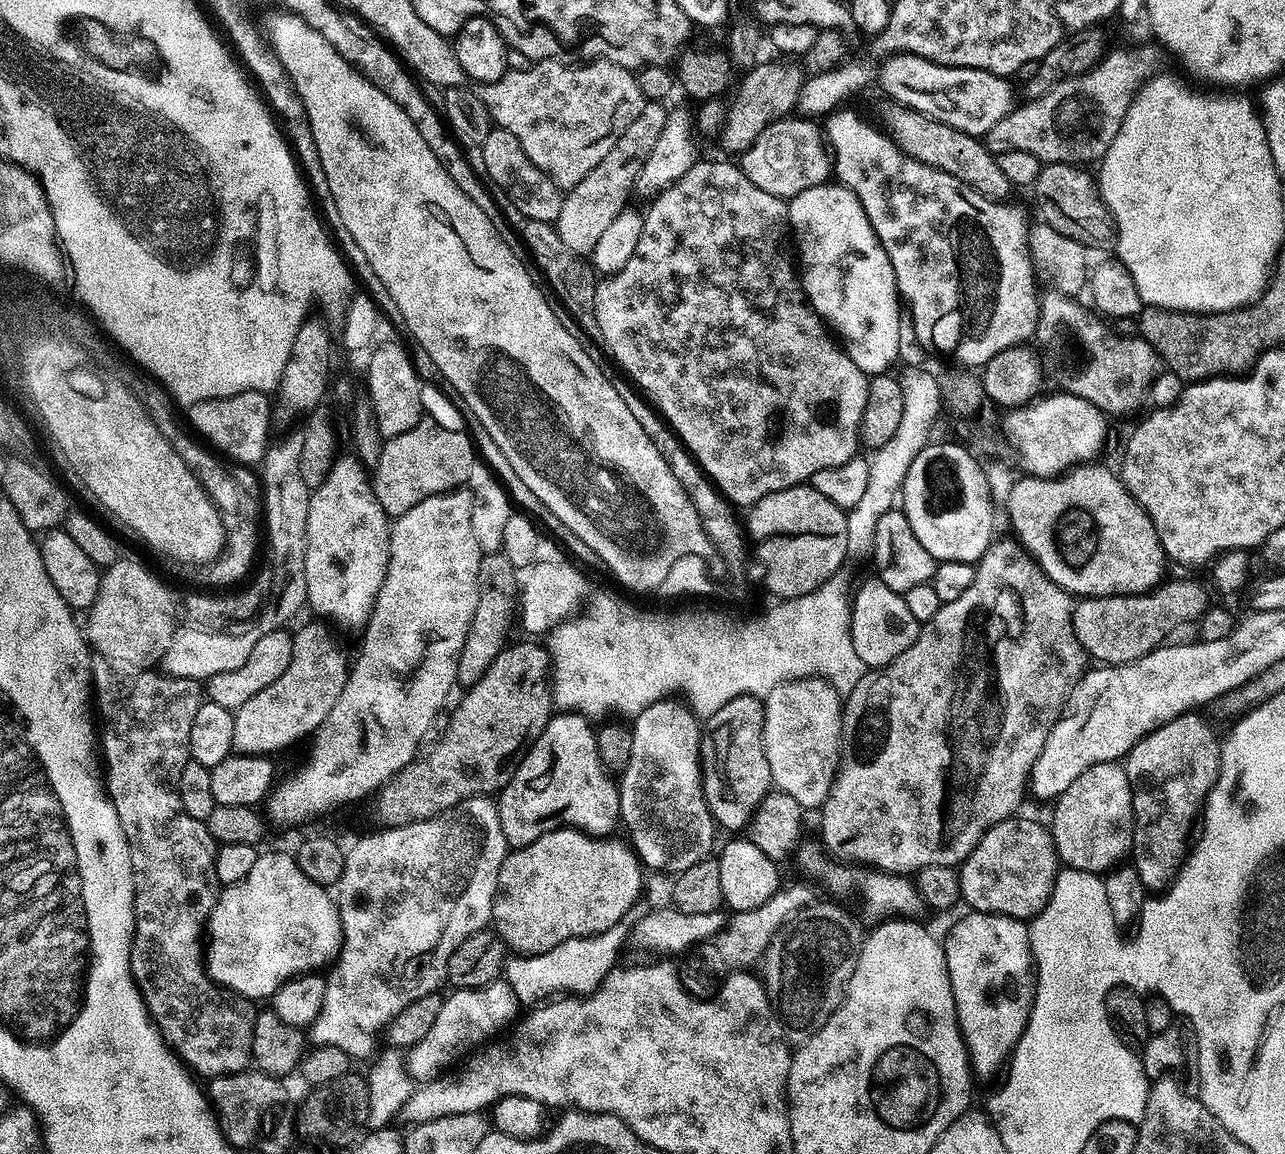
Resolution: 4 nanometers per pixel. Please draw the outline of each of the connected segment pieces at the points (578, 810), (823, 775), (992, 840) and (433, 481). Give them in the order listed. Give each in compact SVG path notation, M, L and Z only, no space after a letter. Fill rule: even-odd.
M574 712L553 715L532 748L522 758L514 778L498 793L500 825L509 849L515 850L559 828L579 828L589 836L611 837L620 824L620 790L600 757L596 728L589 717Z
M806 678L786 682L774 688L765 698L765 724L762 748L770 766L773 785L800 804L803 810L823 807L825 798L836 780L842 761L841 718L843 701L837 690L822 678Z
M1009 818L998 822L993 828L986 830L980 840L975 841L972 853L966 857L962 864L959 865L958 875L960 882L961 901L968 903L967 906L974 912L993 912L996 916L1009 916L1015 920L1026 922L1026 912L1028 912L1028 900L1022 900L1022 890L1024 890L1024 860L1030 856L1038 856L1038 846L1042 842L1046 844L1046 833L1049 829L1045 825L1040 825L1036 820L1016 820Z
M421 419L420 423L406 430L406 434L383 441L382 458L378 458L370 483L372 493L389 518L406 514L406 510L418 506L418 502L426 498L467 485L470 468L478 460L472 437L467 431L443 428L428 419Z

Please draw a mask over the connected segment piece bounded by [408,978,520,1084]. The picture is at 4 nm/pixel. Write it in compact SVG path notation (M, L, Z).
M503 978L485 988L455 989L450 994L445 997L430 1033L409 1053L408 1070L417 1083L439 1079L446 1068L461 1061L466 1053L495 1039L496 1034L517 1019L519 1001L513 994L513 988Z

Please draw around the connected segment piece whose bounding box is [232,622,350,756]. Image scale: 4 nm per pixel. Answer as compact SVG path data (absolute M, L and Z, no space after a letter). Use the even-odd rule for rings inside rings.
M316 623L320 624L304 624L295 629L292 637L294 654L282 678L270 682L266 690L258 690L254 698L242 702L242 706L235 709L232 747L237 753L268 756L288 748L303 736L311 737L324 725L330 710L334 710L334 702L338 702L342 686L346 686L350 656L344 653L335 634L324 625L327 623Z

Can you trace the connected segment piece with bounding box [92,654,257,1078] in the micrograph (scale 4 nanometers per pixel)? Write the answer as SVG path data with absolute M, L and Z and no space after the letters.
M99 655L92 656L92 683L94 685L94 704L98 709L98 720L104 723L104 732L102 728L102 764L106 769L106 787L108 790L108 796L112 799L112 805L114 806L114 810L118 814L118 822L122 822L122 830L126 834L126 838L128 839L128 844L132 848L130 850L130 858L132 859L132 877L136 880L136 897L134 898L134 910L136 911L136 925L134 926L134 930L132 931L132 949L130 950L130 966L132 967L132 979L135 981L136 989L140 992L140 996L144 1000L144 1007L148 1009L149 1017L152 1023L155 1025L157 1031L160 1032L161 1036L165 1044L176 1054L177 1057L197 1077L204 1076L203 1078L211 1078L213 1076L229 1076L230 1074L234 1074L235 1072L245 1071L252 1064L252 1043L254 1042L254 1022L256 1021L257 1009L254 1007L253 1001L246 1000L242 996L237 996L236 993L227 991L219 986L215 986L209 980L203 961L202 961L202 946L198 944L201 936L202 940L202 931L205 929L205 926L208 922L208 917L212 915L212 911L214 910L214 906L216 905L216 900L221 894L222 886L218 882L218 878L216 877L216 871L214 870L214 862L216 861L216 850L217 843L215 838L208 833L208 825L203 820L195 820L194 818L190 818L190 814L186 814L186 810L182 810L182 798L178 794L178 790L176 787L178 786L178 778L182 778L182 770L184 767L188 765L188 761L191 757L192 751L190 750L190 726L194 726L194 714L198 714L198 706L202 703L202 688L197 681L187 680L186 678L182 678L181 676L170 676L165 674L160 670L151 670L146 672L135 672L133 671L131 674L122 674L126 676L116 676L117 669L113 667L112 664L108 662L108 660Z

